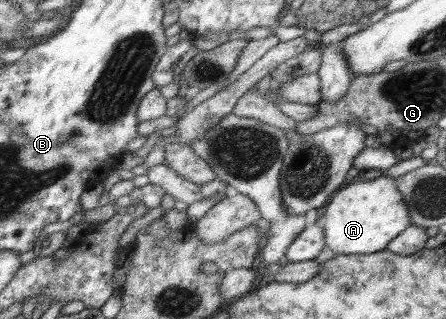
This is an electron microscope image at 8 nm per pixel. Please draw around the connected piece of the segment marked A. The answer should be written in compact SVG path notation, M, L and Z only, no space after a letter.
M380 175L364 181L354 179L334 191L317 224L304 227L292 239L284 251L285 262L312 261L325 245L336 255L378 252L386 249L388 242L410 224L408 208L394 184L394 178Z

